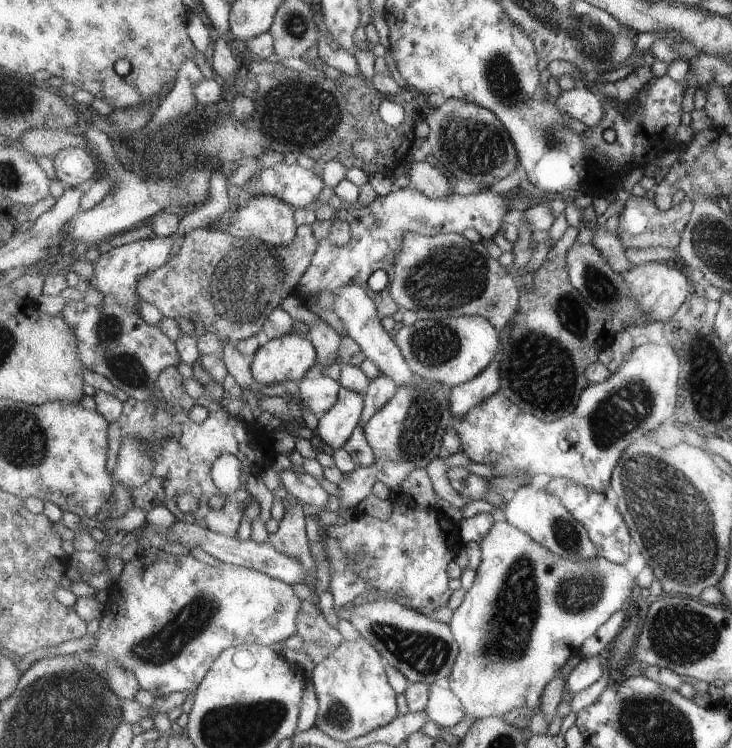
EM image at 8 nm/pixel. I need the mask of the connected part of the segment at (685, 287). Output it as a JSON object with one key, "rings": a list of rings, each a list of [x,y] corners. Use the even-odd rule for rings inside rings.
{"rings":[[[646,262],[635,266],[624,274],[631,296],[637,302],[639,310],[645,314],[649,322],[667,323],[673,318],[673,314],[685,304],[687,294],[693,292],[692,282],[689,276],[685,276],[681,270],[676,270],[670,263]]]}

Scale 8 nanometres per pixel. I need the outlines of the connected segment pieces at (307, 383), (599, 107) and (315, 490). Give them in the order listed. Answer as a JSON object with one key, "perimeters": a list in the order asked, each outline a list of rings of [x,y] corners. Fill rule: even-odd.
{"perimeters":[[[[319,375],[314,379],[307,376],[301,381],[301,400],[305,408],[319,420],[335,406],[341,387],[338,380],[329,376]]],[[[580,83],[573,90],[560,91],[557,104],[564,108],[571,118],[583,122],[587,127],[597,126],[605,118],[605,96],[588,90],[587,86]]],[[[285,469],[279,472],[279,480],[287,492],[305,504],[311,504],[321,510],[331,504],[331,495],[311,474]]]]}

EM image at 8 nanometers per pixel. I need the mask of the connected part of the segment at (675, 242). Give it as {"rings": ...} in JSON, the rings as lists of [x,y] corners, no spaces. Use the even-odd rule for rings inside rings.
{"rings":[[[630,196],[625,203],[622,212],[619,214],[617,232],[619,240],[626,249],[642,250],[642,248],[662,247],[673,250],[678,249],[682,241],[682,234],[685,227],[689,224],[694,202],[685,199],[680,204],[675,204],[669,212],[661,212],[659,206],[649,198]]]}

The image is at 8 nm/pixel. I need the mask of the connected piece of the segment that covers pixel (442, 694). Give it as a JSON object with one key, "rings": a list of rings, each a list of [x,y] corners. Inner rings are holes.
{"rings":[[[448,683],[431,685],[430,699],[426,710],[429,712],[429,719],[443,729],[459,724],[466,715],[462,699],[453,694]]]}

